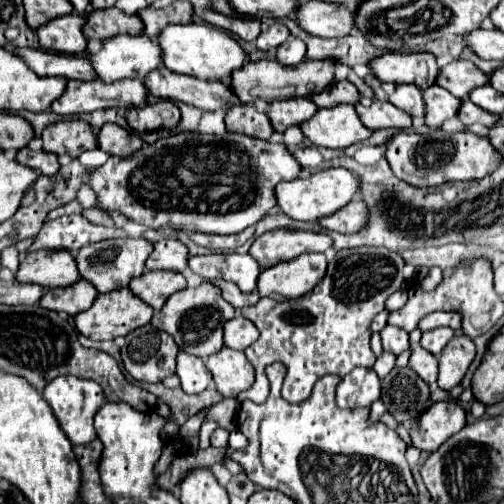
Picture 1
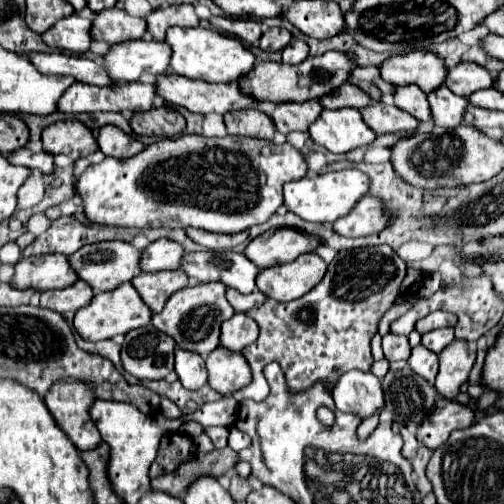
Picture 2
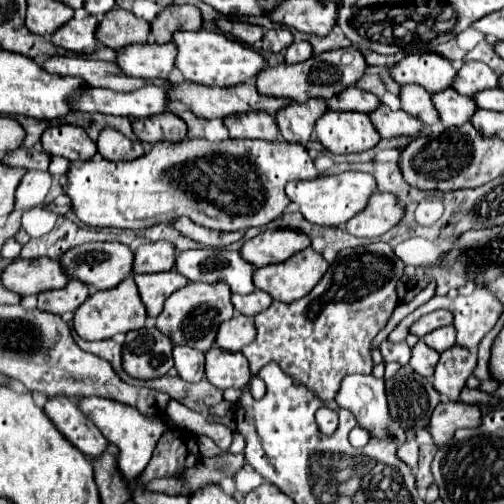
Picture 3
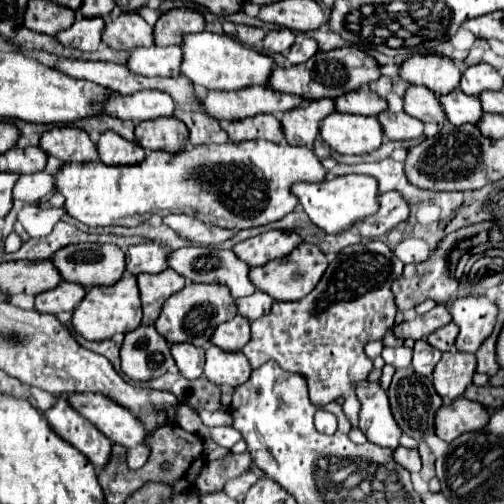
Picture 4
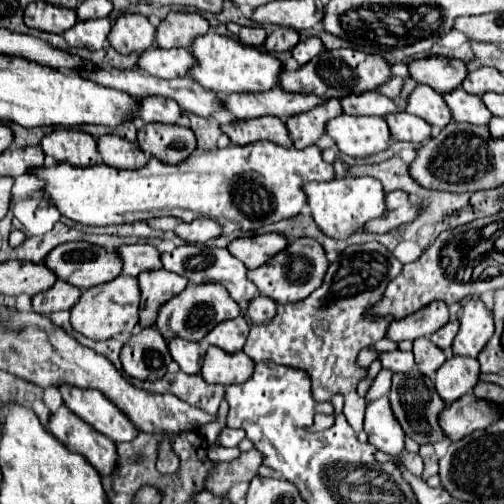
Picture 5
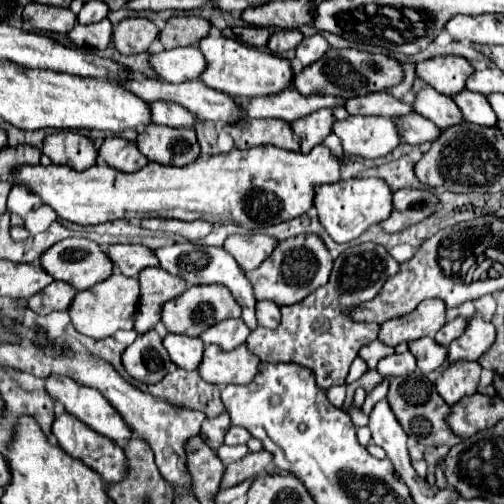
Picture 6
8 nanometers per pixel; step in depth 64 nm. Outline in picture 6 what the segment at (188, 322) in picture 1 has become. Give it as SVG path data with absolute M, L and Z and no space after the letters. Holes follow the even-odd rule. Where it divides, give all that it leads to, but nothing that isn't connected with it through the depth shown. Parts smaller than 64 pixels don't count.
M210 284L210 286L190 286L182 296L176 300L170 300L164 304L162 310L162 322L166 324L168 332L172 334L186 334L186 336L200 336L206 328L214 326L220 320L226 318L238 318L240 316L240 304L234 300L232 292L224 288L222 284Z

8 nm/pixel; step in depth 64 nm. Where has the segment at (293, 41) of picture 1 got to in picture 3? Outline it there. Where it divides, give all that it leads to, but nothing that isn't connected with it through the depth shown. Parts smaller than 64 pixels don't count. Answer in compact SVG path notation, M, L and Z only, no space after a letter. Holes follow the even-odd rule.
M296 40L288 46L286 50L286 62L288 64L298 64L298 62L304 62L312 56L312 44L306 42L306 40Z

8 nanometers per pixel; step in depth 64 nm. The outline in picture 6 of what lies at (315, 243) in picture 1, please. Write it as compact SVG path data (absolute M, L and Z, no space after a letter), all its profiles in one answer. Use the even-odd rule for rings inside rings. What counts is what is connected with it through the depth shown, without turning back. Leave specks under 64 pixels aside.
M234 234L226 238L222 248L234 256L244 272L248 272L258 268L272 254L276 244L278 240L266 234Z

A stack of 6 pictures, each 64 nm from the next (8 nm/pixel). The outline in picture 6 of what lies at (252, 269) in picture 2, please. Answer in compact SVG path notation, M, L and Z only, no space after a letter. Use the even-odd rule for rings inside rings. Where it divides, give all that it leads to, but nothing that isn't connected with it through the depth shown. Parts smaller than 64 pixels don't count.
M182 242L182 244L172 244L172 246L164 246L154 250L156 258L160 260L160 266L186 280L188 286L196 286L196 284L224 284L230 288L230 292L234 294L236 302L242 306L242 320L250 330L258 328L256 322L256 298L252 292L252 284L246 280L244 272L240 270L240 266L236 264L236 260L224 250L224 248L216 248L216 246L200 246L194 242Z

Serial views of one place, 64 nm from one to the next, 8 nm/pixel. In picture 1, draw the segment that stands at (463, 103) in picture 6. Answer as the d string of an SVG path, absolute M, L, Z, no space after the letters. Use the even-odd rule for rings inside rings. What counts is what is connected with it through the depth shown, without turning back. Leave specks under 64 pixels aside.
M440 86L426 88L424 92L424 102L426 102L426 118L424 124L430 128L440 128L446 120L454 118L460 110L462 100L452 96L448 90Z

